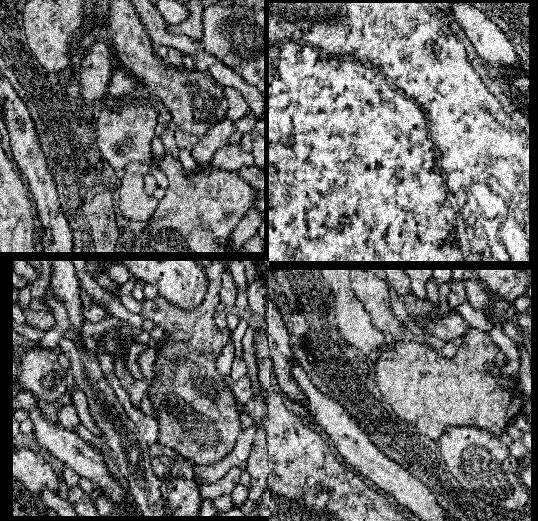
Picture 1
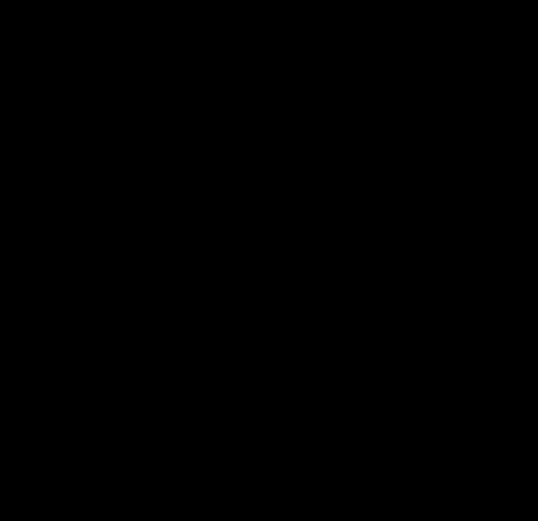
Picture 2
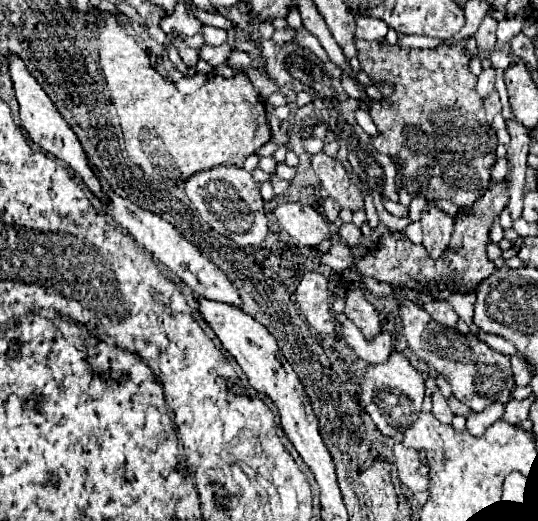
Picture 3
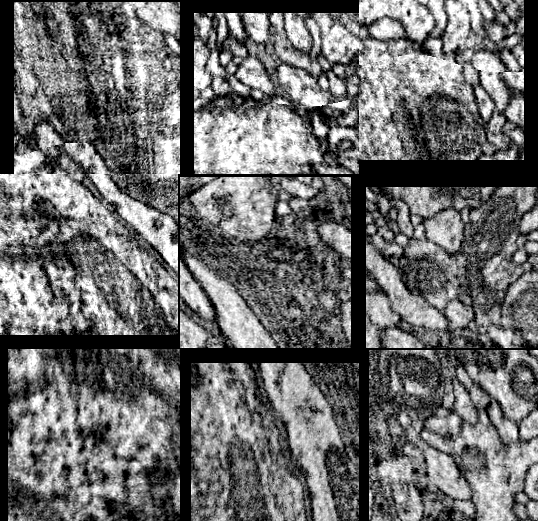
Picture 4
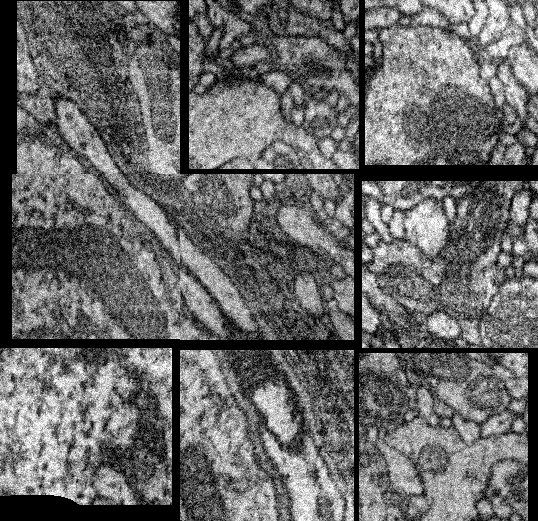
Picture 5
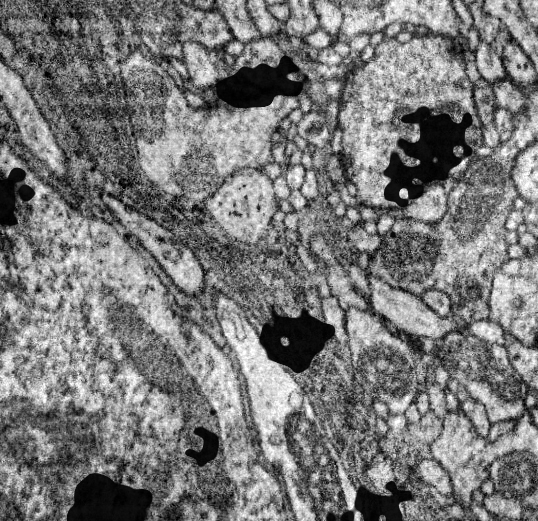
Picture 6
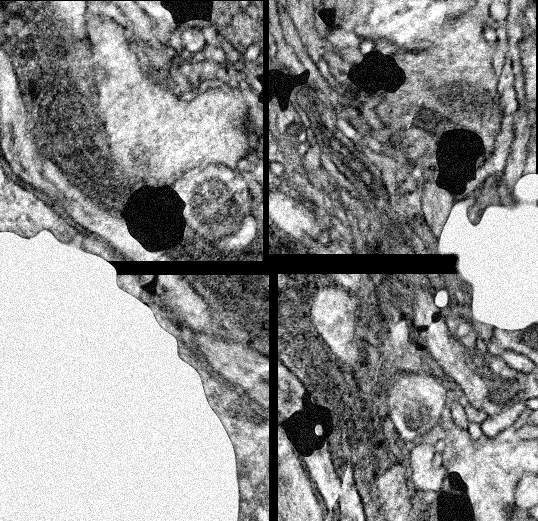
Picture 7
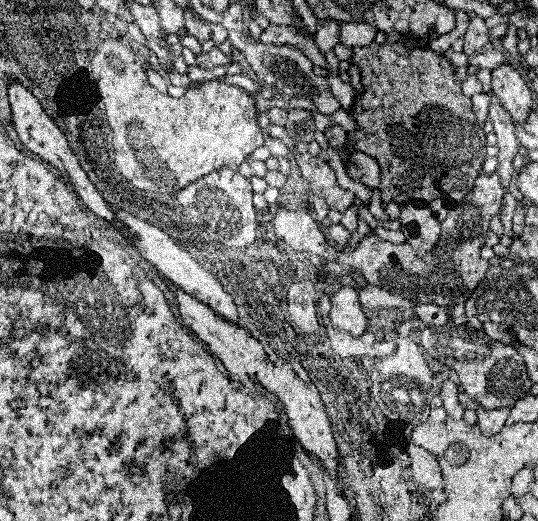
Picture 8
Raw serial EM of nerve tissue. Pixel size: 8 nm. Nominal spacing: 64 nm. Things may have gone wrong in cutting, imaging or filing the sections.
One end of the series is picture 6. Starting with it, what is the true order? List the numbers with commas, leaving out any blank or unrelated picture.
6, 4, 5, 8, 3, 7, 1

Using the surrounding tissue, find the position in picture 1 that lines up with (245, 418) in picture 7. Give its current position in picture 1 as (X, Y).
(498, 134)

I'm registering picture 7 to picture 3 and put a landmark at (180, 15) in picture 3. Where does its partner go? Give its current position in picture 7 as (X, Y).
(184, 32)

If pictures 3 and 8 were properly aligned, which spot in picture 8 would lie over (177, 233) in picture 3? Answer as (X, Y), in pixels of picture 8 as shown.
(166, 236)

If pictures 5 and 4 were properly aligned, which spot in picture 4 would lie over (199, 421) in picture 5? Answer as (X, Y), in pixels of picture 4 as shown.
(242, 429)

